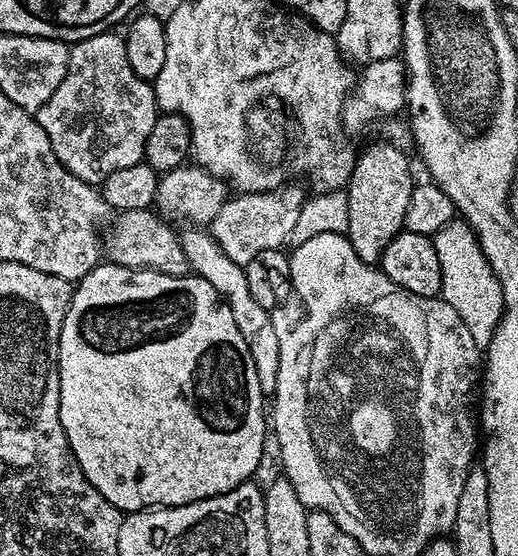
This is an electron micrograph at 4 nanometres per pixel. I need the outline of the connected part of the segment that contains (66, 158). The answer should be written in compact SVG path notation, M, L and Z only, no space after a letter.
M107 30L102 35L87 37L72 44L67 73L63 81L59 81L59 89L51 93L47 105L35 112L39 125L43 125L43 133L47 133L47 141L51 141L51 149L55 149L55 157L59 157L61 164L75 177L94 185L111 177L115 169L127 169L127 165L144 160L147 137L159 116L152 82L135 77L135 69L131 69L131 61L127 61L124 38L120 34L113 34L117 33Z

